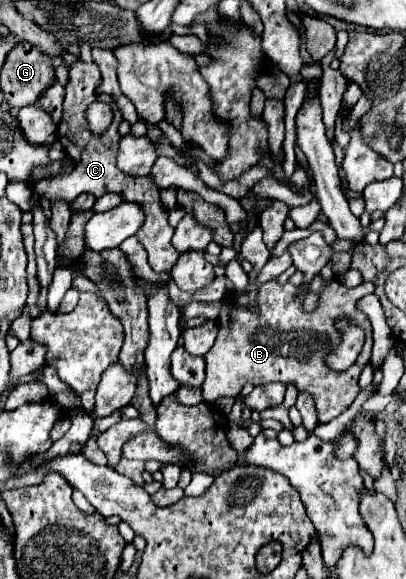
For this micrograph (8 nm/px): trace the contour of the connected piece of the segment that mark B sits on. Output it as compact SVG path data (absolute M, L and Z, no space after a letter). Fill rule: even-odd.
M316 276L310 290L320 292L320 304L314 312L304 312L302 300L306 294L300 292L300 288L292 284L280 286L278 280L270 280L264 286L260 286L256 298L258 312L240 308L234 302L222 302L220 320L228 318L228 328L220 328L216 344L204 356L206 360L206 380L202 384L204 400L212 404L218 398L234 398L248 382L254 386L282 382L294 384L298 392L308 392L314 398L320 422L325 423L336 418L360 393L358 378L364 366L370 362L372 326L368 318L356 308L356 304L362 296L372 294L374 288L376 286L372 282L362 282L356 288L348 288L336 280L324 286L320 276ZM340 314L352 316L352 320L356 320L356 324L366 330L366 342L354 366L350 366L344 372L334 372L326 368L324 356L338 342L334 318Z

